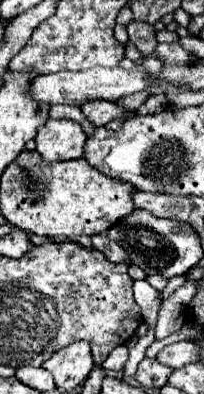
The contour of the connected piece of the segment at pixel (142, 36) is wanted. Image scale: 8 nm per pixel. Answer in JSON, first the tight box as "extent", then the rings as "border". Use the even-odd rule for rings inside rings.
{"extent":[127,21,157,55],"border":[[[131,21],[127,25],[127,33],[129,33],[129,41],[141,51],[141,55],[149,55],[149,51],[153,51],[153,47],[157,47],[157,39],[155,39],[155,27],[149,23],[141,23],[141,21]]]}

